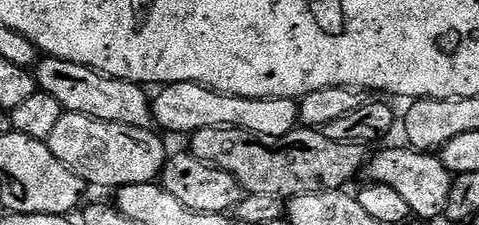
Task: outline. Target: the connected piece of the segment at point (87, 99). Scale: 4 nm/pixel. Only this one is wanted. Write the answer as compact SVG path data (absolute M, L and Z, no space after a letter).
M43 58L34 65L33 75L38 91L57 98L64 112L76 112L101 122L132 124L135 128L151 128L151 103L144 89L128 80L115 80L91 68L73 62Z

